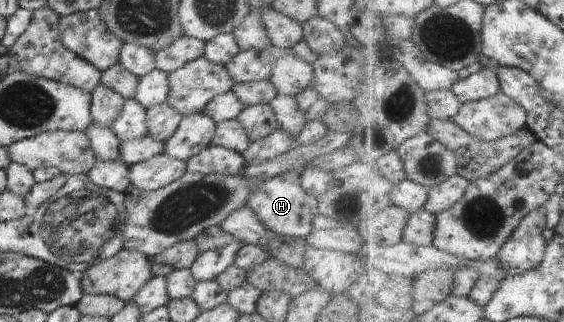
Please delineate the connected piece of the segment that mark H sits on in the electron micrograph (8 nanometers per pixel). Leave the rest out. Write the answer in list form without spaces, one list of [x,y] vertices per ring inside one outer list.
[[[287,171],[261,183],[261,186],[249,196],[247,206],[265,224],[265,228],[275,230],[290,238],[303,238],[313,228],[313,218],[319,215],[318,199],[307,194],[300,183],[300,172]]]

